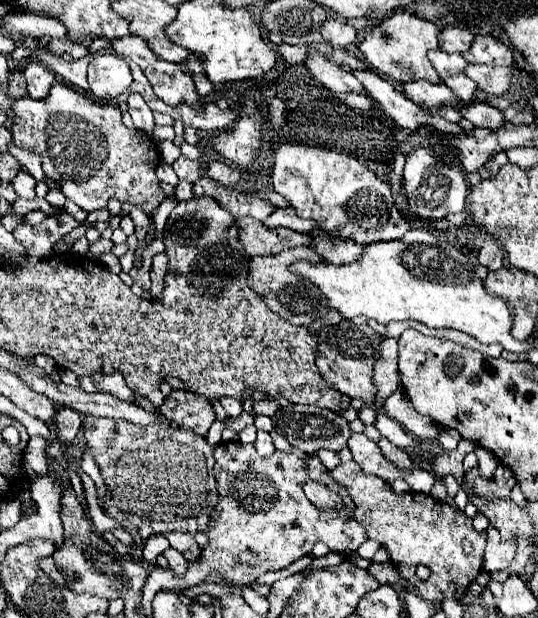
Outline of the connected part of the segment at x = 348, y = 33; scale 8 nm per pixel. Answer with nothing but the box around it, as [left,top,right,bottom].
[321,17,357,49]

